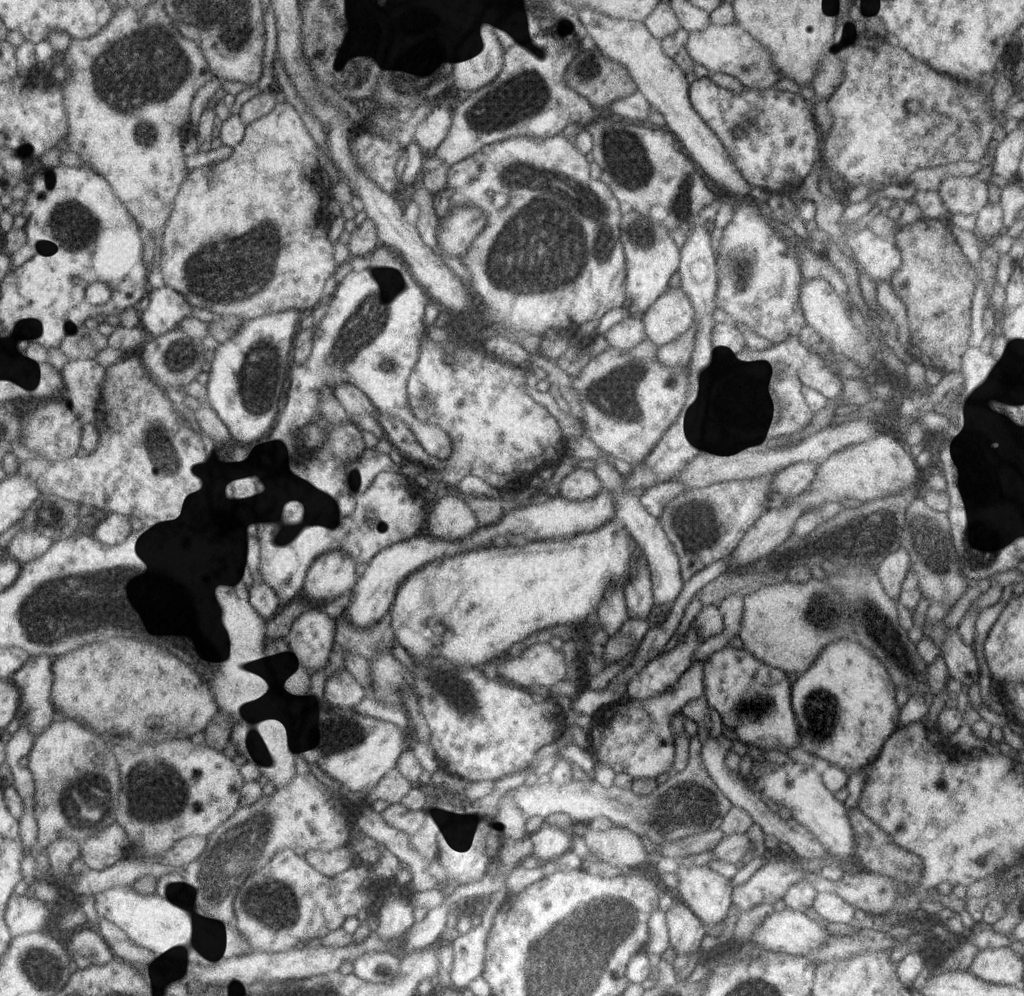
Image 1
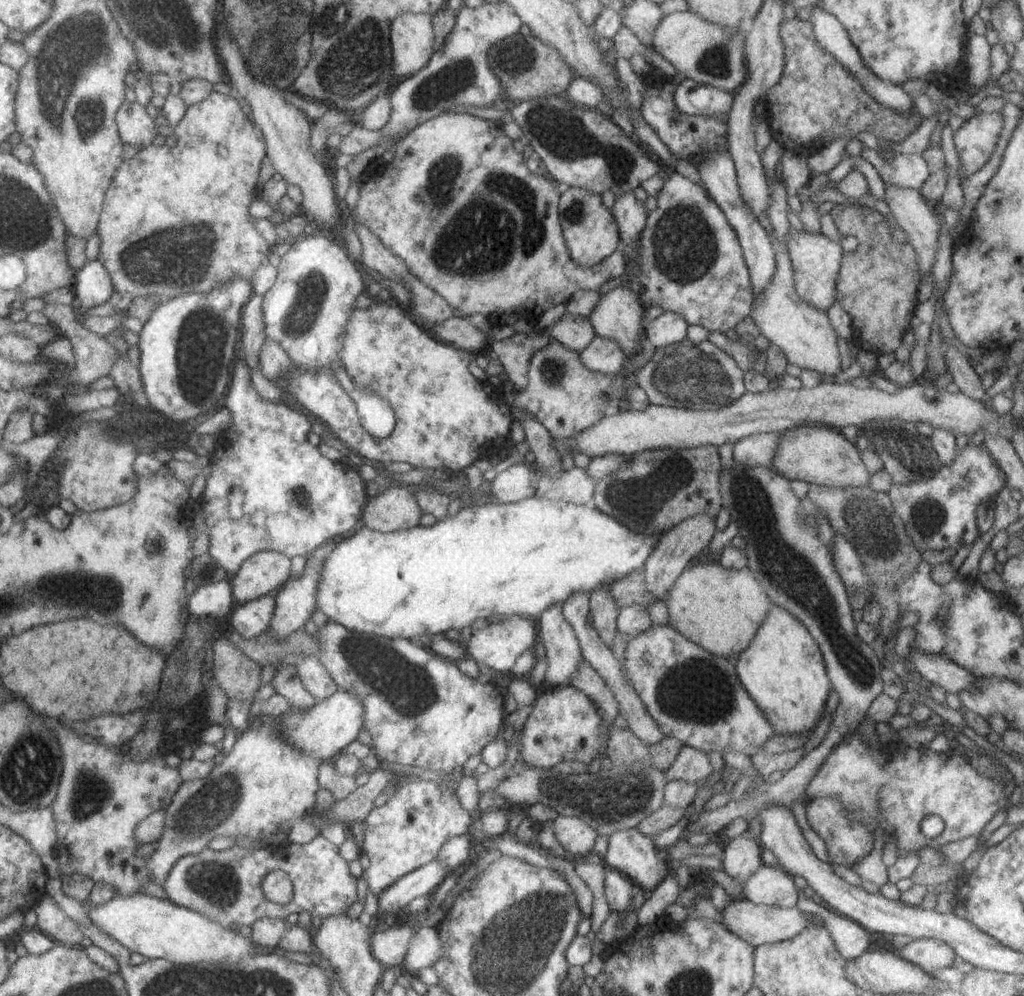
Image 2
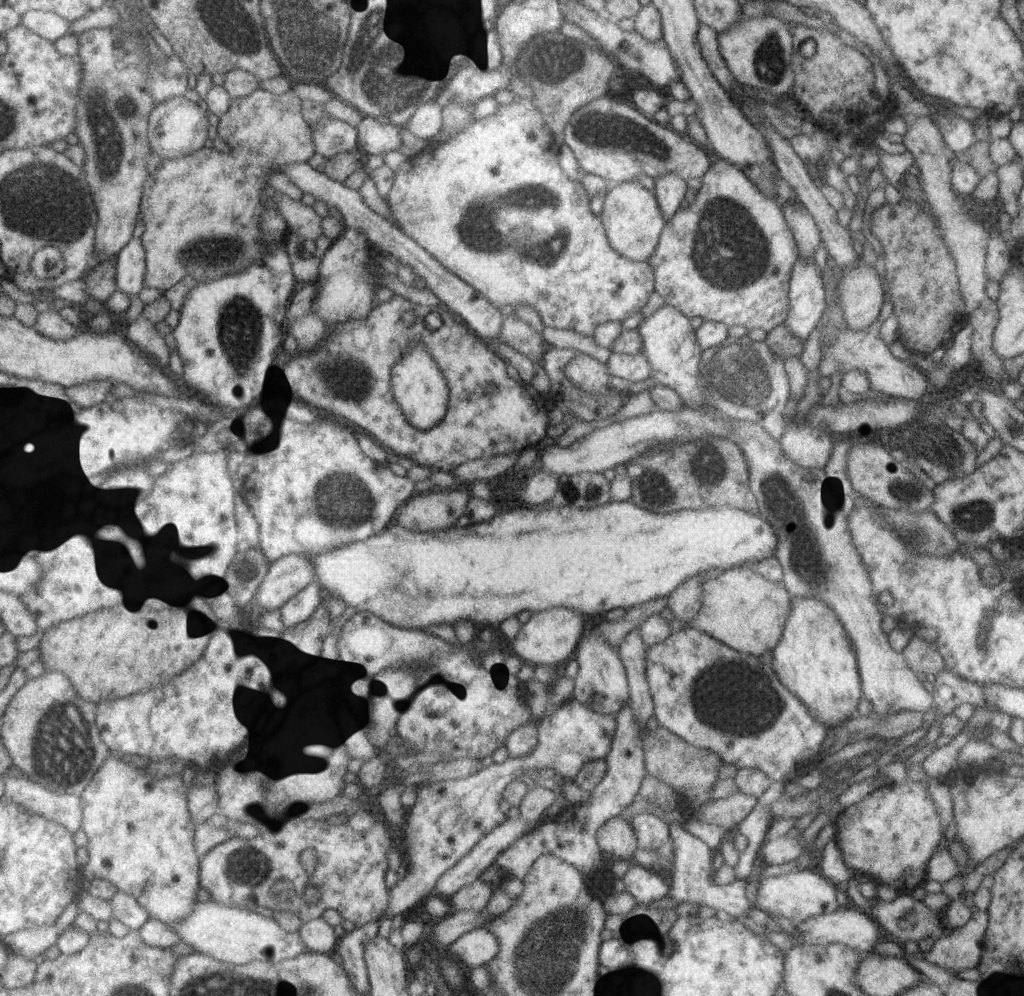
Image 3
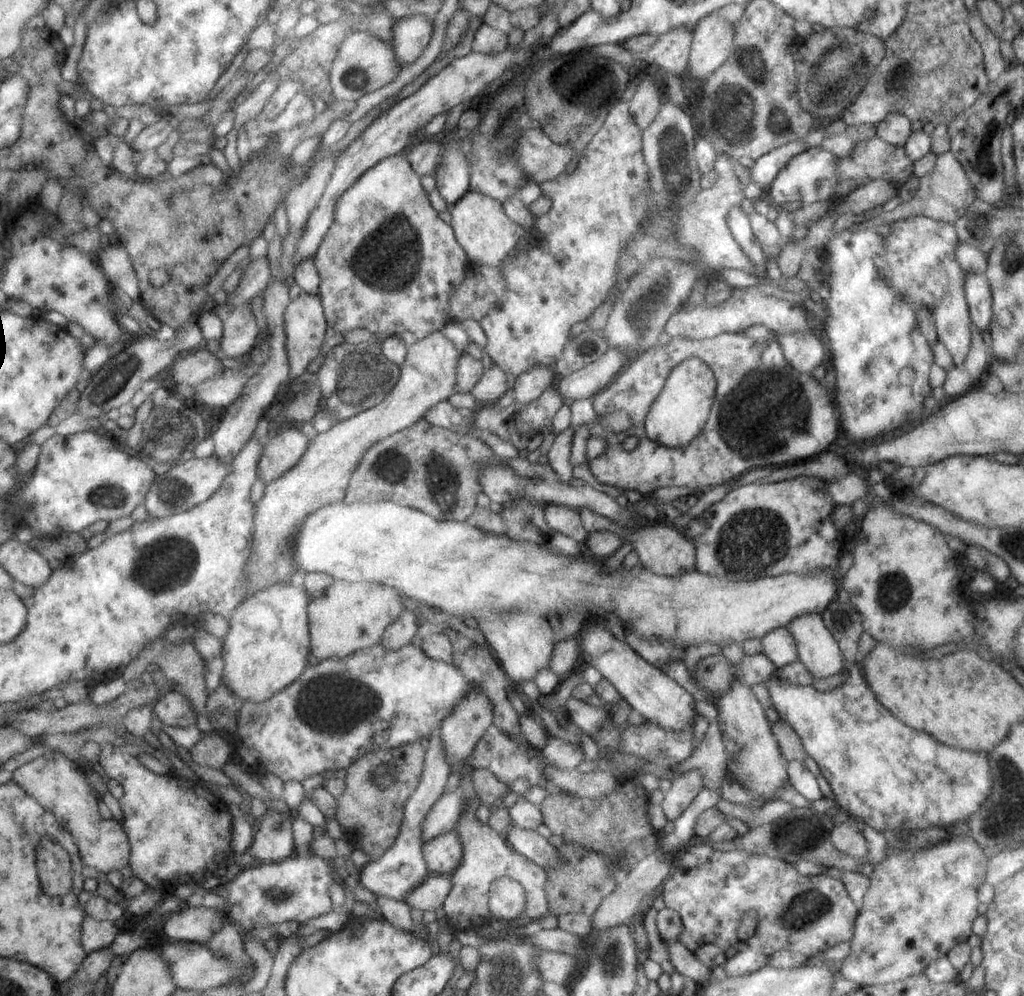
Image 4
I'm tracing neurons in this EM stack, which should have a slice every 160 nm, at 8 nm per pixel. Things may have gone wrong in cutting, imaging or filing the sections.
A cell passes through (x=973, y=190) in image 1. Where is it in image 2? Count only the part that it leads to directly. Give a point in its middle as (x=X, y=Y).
(x=905, y=171)

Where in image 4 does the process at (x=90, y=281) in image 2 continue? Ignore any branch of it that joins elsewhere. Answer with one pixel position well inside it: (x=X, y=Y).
(x=977, y=296)

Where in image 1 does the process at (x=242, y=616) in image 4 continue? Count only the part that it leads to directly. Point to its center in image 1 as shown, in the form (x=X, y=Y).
(x=845, y=703)

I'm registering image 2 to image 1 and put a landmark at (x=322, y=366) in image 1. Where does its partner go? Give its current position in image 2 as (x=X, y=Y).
(x=260, y=352)

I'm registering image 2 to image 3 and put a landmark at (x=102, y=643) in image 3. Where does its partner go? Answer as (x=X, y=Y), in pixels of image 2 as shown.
(x=67, y=649)

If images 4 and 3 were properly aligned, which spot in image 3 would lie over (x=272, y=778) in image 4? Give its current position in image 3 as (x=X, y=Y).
(x=799, y=779)

